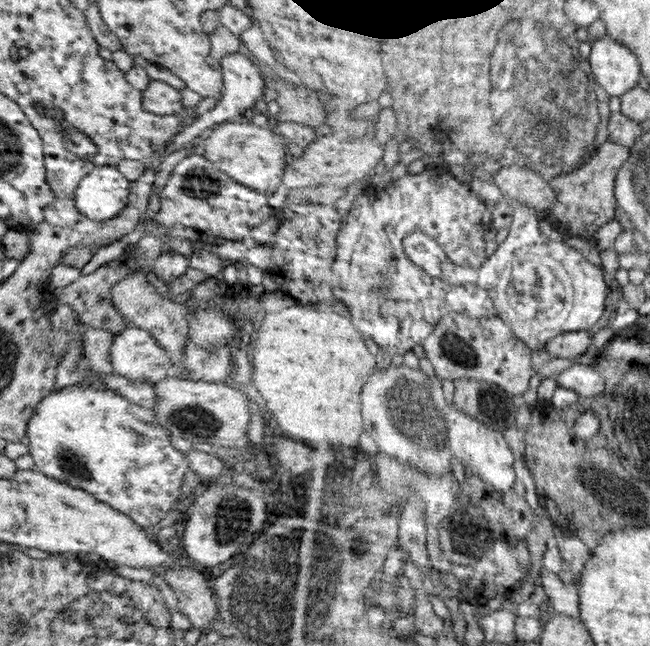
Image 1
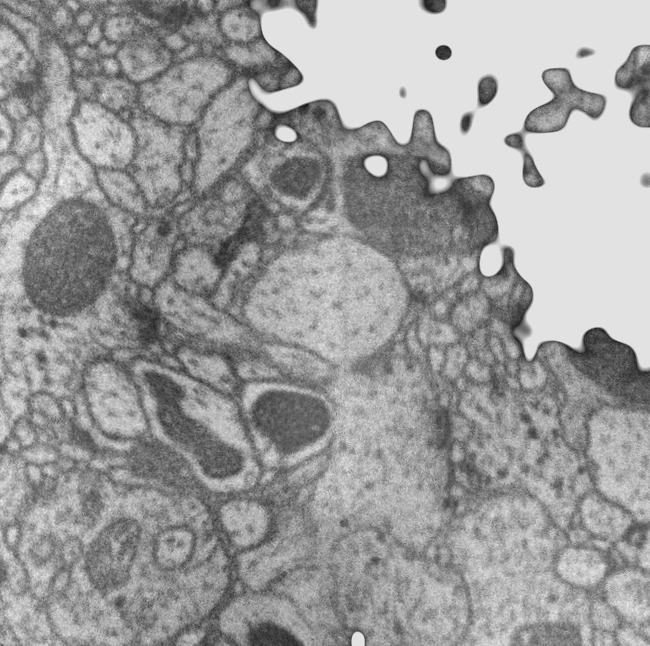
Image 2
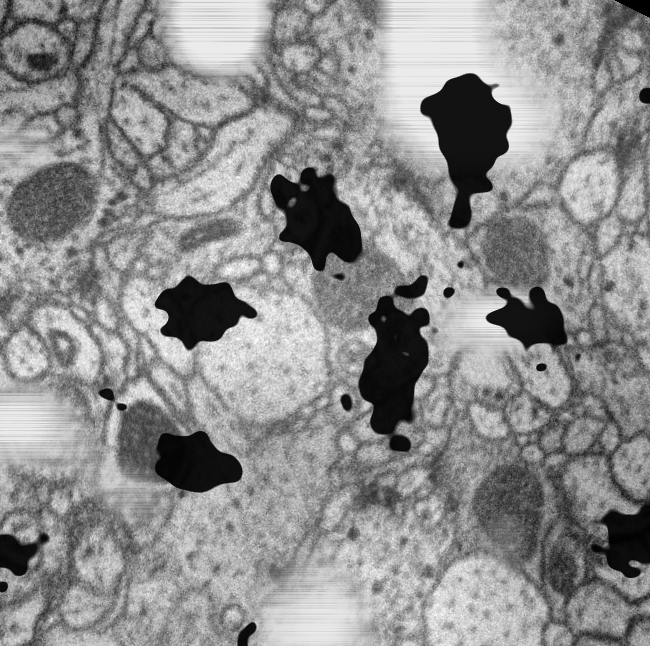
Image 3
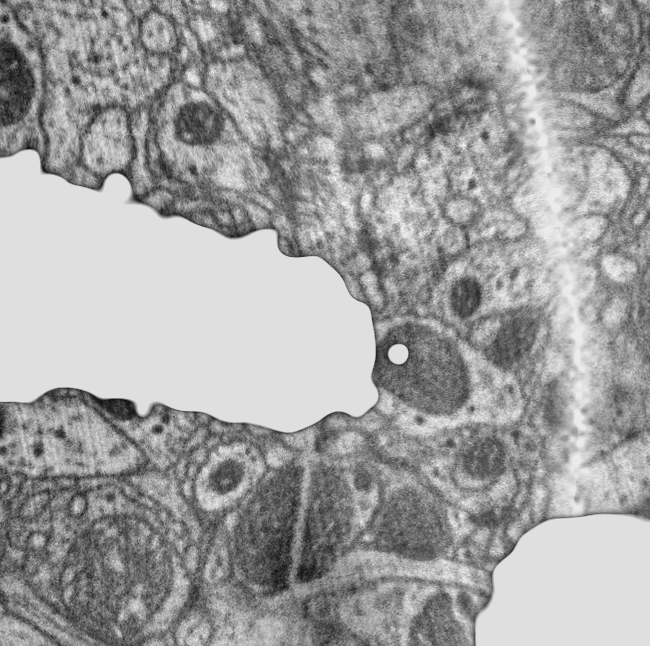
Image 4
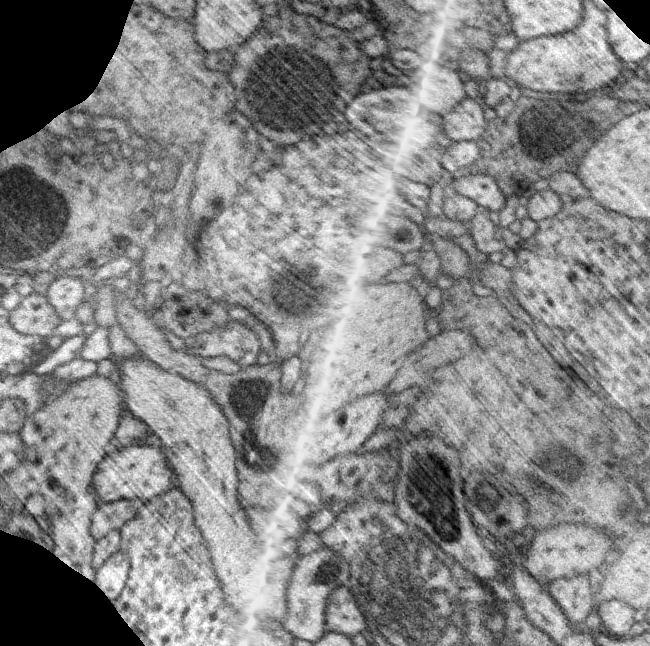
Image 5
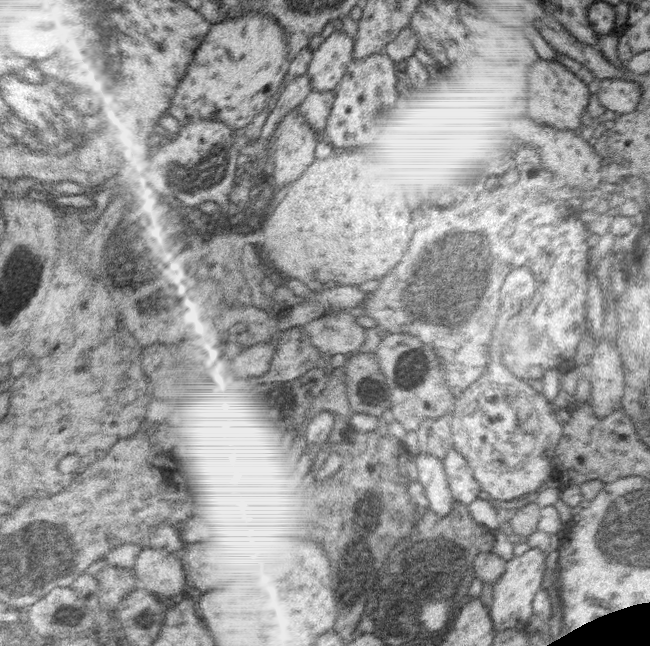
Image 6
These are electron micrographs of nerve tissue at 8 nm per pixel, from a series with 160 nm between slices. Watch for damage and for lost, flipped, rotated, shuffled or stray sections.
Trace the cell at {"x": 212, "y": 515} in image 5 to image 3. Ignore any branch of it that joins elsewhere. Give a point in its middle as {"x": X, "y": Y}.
{"x": 242, "y": 147}

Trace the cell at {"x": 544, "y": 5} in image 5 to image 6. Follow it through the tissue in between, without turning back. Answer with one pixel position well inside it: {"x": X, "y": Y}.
{"x": 513, "y": 594}

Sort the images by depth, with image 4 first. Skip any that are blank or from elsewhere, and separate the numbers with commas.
4, 1, 6, 2, 3, 5

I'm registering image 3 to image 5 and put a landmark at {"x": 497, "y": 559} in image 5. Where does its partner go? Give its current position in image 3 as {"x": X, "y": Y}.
{"x": 92, "y": 525}

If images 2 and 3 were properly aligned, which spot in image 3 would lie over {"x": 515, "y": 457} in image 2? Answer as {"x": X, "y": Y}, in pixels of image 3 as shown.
{"x": 365, "y": 573}

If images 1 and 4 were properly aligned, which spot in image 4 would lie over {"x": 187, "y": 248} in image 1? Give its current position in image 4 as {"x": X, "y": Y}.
{"x": 185, "y": 204}

